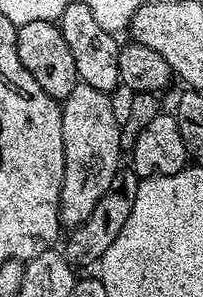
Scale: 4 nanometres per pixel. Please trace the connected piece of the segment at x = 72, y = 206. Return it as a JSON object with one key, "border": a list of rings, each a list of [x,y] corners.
{"border":[[[79,81],[68,93],[68,97],[61,100],[62,104],[62,132],[64,133],[64,185],[60,195],[60,209],[58,216],[62,219],[63,228],[73,229],[79,227],[96,209],[96,201],[104,197],[104,189],[112,185],[112,177],[120,170],[118,163],[124,154],[122,145],[122,124],[120,115],[114,112],[114,103],[109,94],[100,89],[92,89],[92,85]]]}

